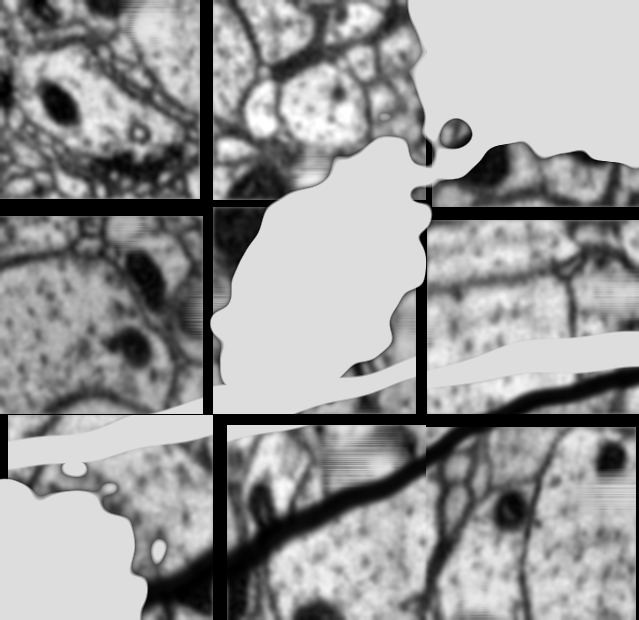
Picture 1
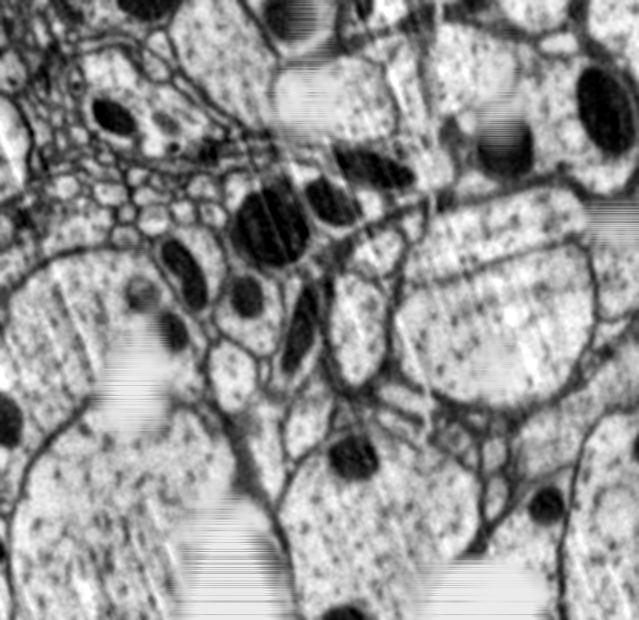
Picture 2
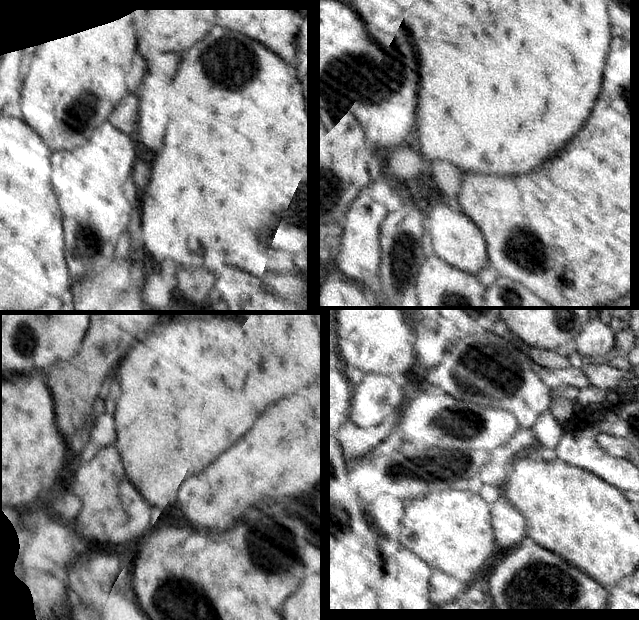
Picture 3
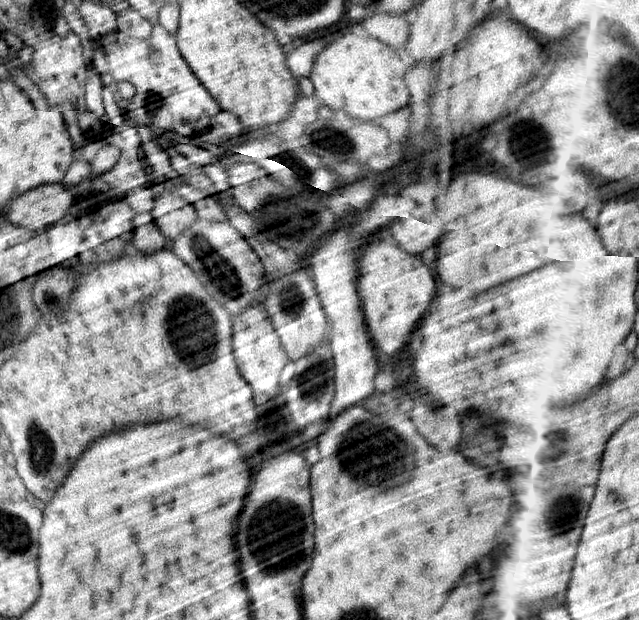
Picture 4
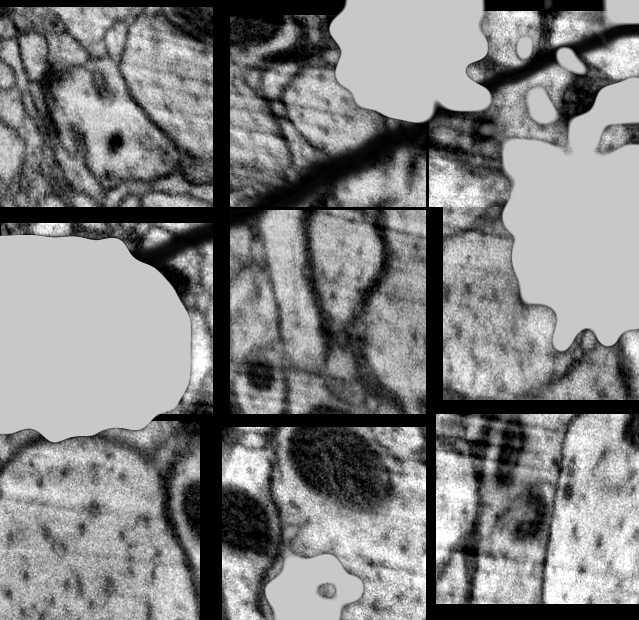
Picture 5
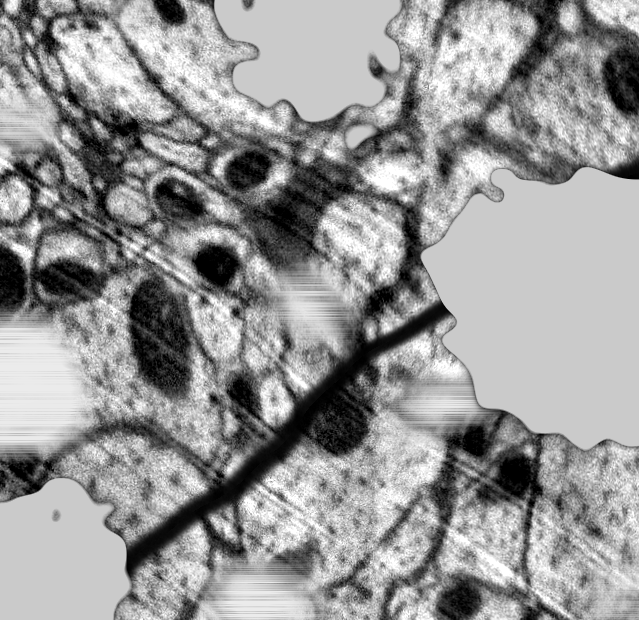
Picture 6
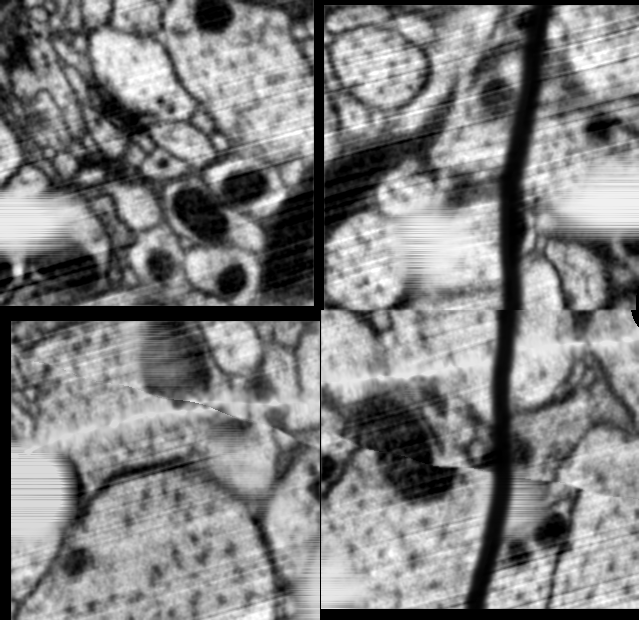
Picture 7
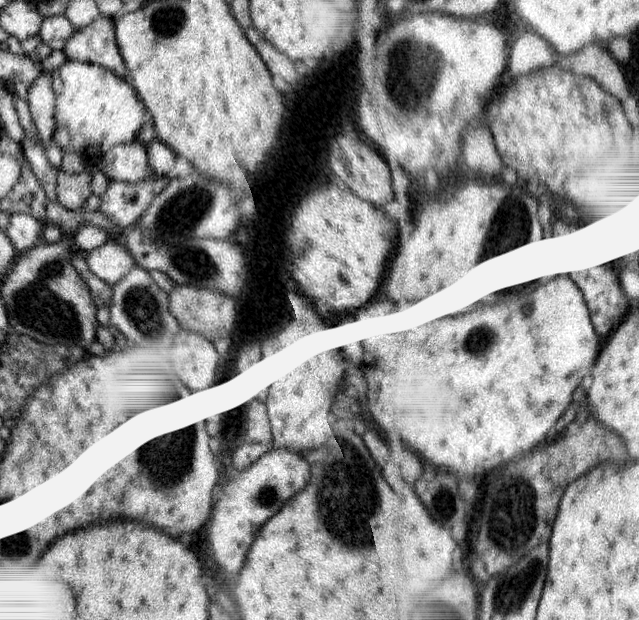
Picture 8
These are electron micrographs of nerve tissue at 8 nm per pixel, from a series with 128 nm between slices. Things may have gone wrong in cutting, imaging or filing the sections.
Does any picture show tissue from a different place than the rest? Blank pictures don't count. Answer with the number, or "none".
none

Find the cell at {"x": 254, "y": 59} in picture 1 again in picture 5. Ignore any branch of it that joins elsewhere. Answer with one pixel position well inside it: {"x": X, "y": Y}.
{"x": 185, "y": 88}

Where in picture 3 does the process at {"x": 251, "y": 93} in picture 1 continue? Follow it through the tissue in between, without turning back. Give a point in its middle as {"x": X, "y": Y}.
{"x": 508, "y": 529}

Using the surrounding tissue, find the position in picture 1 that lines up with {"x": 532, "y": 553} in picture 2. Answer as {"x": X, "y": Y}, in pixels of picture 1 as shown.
{"x": 492, "y": 576}

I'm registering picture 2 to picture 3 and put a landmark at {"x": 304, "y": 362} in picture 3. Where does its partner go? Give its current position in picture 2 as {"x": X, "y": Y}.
{"x": 418, "y": 320}

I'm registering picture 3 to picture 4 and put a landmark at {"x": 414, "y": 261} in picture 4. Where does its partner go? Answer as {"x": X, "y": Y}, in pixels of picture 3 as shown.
{"x": 366, "y": 372}

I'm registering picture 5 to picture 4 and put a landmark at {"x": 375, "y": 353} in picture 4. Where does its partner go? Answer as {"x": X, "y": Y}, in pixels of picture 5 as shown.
{"x": 325, "y": 330}

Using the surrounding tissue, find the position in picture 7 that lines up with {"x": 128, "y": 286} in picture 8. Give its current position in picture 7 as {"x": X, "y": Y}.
{"x": 159, "y": 244}

